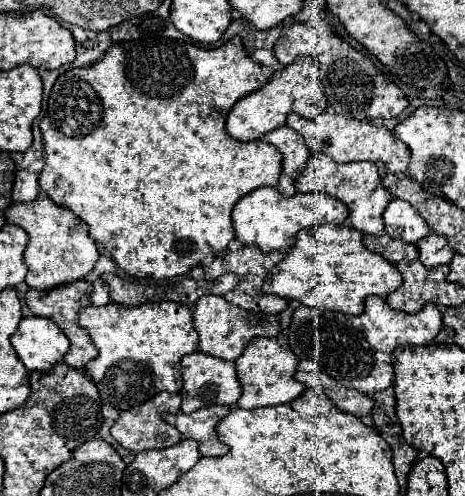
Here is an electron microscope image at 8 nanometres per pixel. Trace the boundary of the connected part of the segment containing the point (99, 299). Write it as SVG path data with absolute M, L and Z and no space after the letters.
M96 278L96 280L92 282L92 286L94 286L94 290L92 290L92 294L90 294L90 302L92 302L94 306L104 306L104 304L108 304L108 302L110 302L110 296L108 296L108 286L106 286L106 282L104 282L102 278Z

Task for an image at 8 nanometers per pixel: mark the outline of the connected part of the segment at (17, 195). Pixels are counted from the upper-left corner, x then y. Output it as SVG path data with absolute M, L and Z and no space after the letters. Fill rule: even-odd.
M20 170L16 174L16 182L12 188L12 200L14 202L32 202L38 198L38 176L28 172L28 170Z

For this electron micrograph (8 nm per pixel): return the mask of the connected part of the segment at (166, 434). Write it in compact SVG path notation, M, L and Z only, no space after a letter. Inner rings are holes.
M160 392L154 398L146 400L144 404L120 412L120 418L110 428L110 434L122 448L136 452L136 454L144 452L144 450L152 450L152 448L174 446L180 440L180 432L176 428L172 428L170 424L162 422L162 412L178 412L178 410L180 410L180 394Z

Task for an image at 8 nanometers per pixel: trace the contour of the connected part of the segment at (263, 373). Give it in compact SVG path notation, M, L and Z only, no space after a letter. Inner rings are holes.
M278 334L274 338L254 338L246 346L244 354L236 360L236 372L238 380L244 388L238 406L240 408L260 408L260 406L278 406L296 400L306 386L294 380L298 358L288 346L288 338L284 334Z

